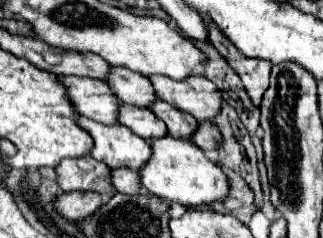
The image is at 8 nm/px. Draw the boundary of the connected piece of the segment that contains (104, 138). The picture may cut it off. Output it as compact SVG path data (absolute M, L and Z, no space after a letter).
M84 116L78 118L78 124L94 138L92 158L106 162L110 168L132 168L138 172L152 156L150 144L120 124L106 126Z

